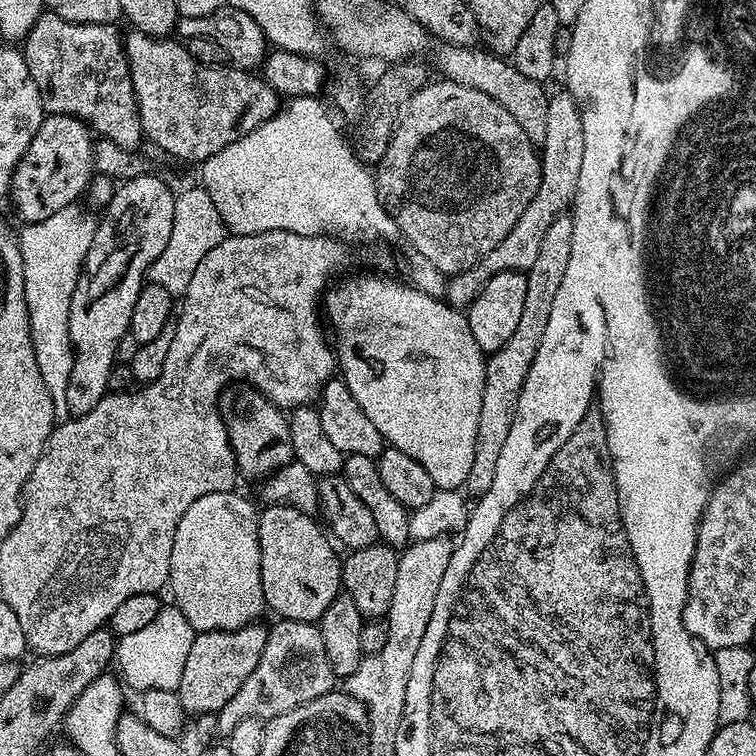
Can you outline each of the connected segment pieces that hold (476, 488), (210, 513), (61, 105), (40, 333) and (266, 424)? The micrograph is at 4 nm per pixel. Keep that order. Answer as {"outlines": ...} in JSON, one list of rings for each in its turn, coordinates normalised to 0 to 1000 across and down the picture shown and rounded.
{"outlines":[[[[745,283],[733,288],[726,304],[721,308],[712,337],[696,361],[697,378],[694,405],[677,446],[668,458],[649,467],[642,478],[643,503],[639,507],[636,546],[632,553],[632,567],[628,587],[624,591],[622,624],[618,628],[615,649],[627,659],[640,655],[653,638],[660,602],[664,601],[665,586],[675,574],[680,548],[684,546],[685,526],[689,525],[690,511],[705,481],[706,468],[712,468],[712,452],[717,452],[717,442],[728,423],[729,406],[733,405],[734,390],[742,377],[743,366],[754,347],[754,324],[758,319],[758,291],[755,284]]],[[[316,649],[304,651],[279,651],[267,659],[262,659],[262,664],[257,664],[257,669],[251,669],[251,675],[246,675],[246,680],[241,680],[241,690],[235,690],[235,701],[230,706],[230,728],[225,733],[225,759],[222,761],[222,772],[228,778],[228,788],[231,803],[241,807],[241,812],[246,812],[246,823],[251,823],[251,828],[258,831],[261,836],[298,836],[299,833],[315,833],[323,831],[328,825],[340,824],[345,819],[344,813],[351,813],[352,800],[349,798],[349,787],[347,786],[347,759],[344,758],[344,718],[341,717],[341,672],[337,672],[331,663],[323,656],[316,656]]],[[[60,13],[53,17],[45,34],[40,34],[29,54],[29,67],[40,103],[45,103],[45,114],[50,114],[60,149],[103,156],[128,181],[146,184],[161,196],[180,198],[187,194],[184,190],[190,173],[185,165],[161,42],[156,38],[153,32],[94,32],[77,24],[77,19]]],[[[104,269],[77,278],[74,286],[56,288],[53,296],[32,296],[29,327],[32,329],[32,382],[34,384],[34,407],[42,422],[42,456],[45,474],[53,485],[56,505],[61,505],[61,516],[70,532],[85,528],[87,508],[93,505],[93,489],[98,484],[98,462],[93,452],[93,399],[98,394],[98,377],[103,373],[114,336],[119,331],[119,320],[124,320],[124,310],[130,295],[128,287],[116,286],[114,276],[106,276]]],[[[308,505],[291,520],[291,550],[302,566],[302,583],[312,603],[319,631],[329,630],[337,638],[348,636],[389,607],[381,550],[332,508]]]]}

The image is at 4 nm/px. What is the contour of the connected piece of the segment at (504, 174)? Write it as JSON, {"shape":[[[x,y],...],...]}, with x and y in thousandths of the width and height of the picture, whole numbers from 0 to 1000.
{"shape":[[[577,103],[562,111],[561,115],[549,118],[545,128],[528,144],[513,197],[496,224],[495,231],[500,262],[508,276],[521,288],[528,311],[536,312],[545,321],[544,332],[552,339],[563,341],[563,347],[569,347],[582,360],[602,362],[627,352],[639,339],[646,339],[648,331],[653,331],[653,325],[659,325],[659,320],[664,320],[669,315],[669,310],[675,310],[675,304],[680,304],[685,288],[690,288],[690,278],[696,278],[696,272],[701,272],[701,265],[712,253],[714,217],[716,202],[704,190],[701,183],[696,183],[690,167],[685,167],[685,161],[675,151],[675,146],[669,146],[663,138],[653,135],[653,130],[648,130],[648,124],[638,124],[638,119],[611,114],[599,106]]]}

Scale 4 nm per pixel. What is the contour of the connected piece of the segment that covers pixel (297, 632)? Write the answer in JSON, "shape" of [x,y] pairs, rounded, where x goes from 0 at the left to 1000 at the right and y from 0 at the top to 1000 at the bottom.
{"shape":[[[366,819],[365,827],[354,831],[352,854],[341,870],[341,881],[336,881],[336,888],[331,890],[331,897],[320,902],[320,909],[315,911],[315,918],[294,934],[294,939],[284,943],[286,966],[292,975],[302,975],[304,966],[320,955],[320,950],[341,950],[351,955],[361,952],[365,947],[378,944],[426,918],[440,914],[446,903],[446,894],[437,886],[437,876],[431,870],[431,853],[426,849],[426,839],[417,824],[405,820],[373,820]]]}

